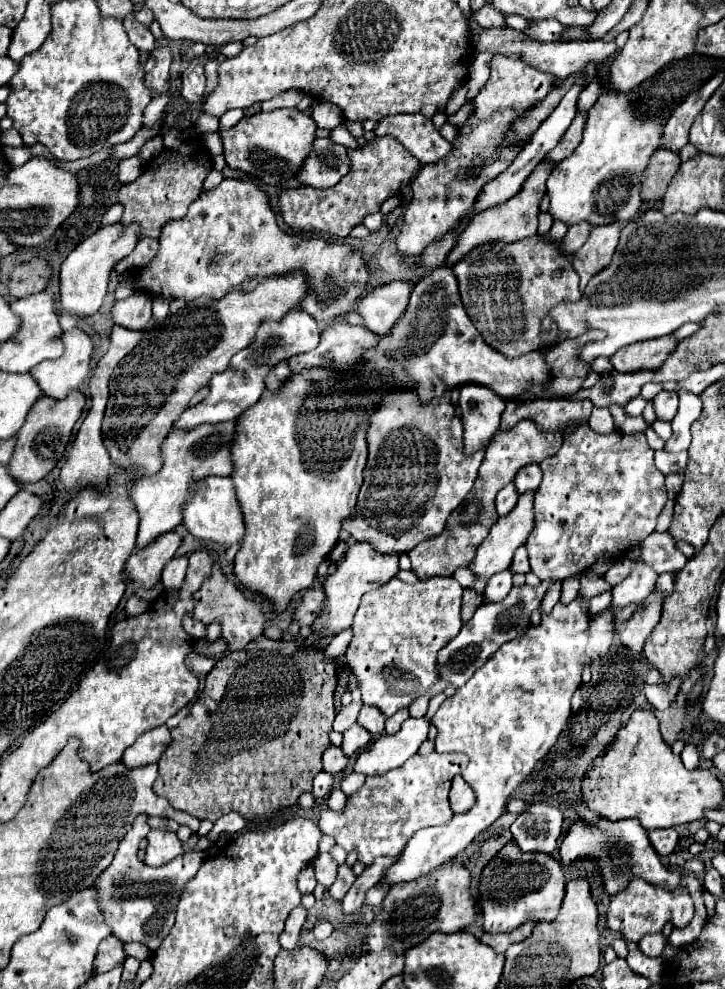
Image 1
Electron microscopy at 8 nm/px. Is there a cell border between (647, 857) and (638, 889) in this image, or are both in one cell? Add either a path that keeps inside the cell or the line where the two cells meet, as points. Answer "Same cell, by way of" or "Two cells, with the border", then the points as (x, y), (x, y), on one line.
Two cells, with the border (610, 898), (611, 896), (619, 895), (619, 892), (627, 889), (633, 878), (642, 878), (653, 886), (666, 888), (670, 891), (680, 887)

